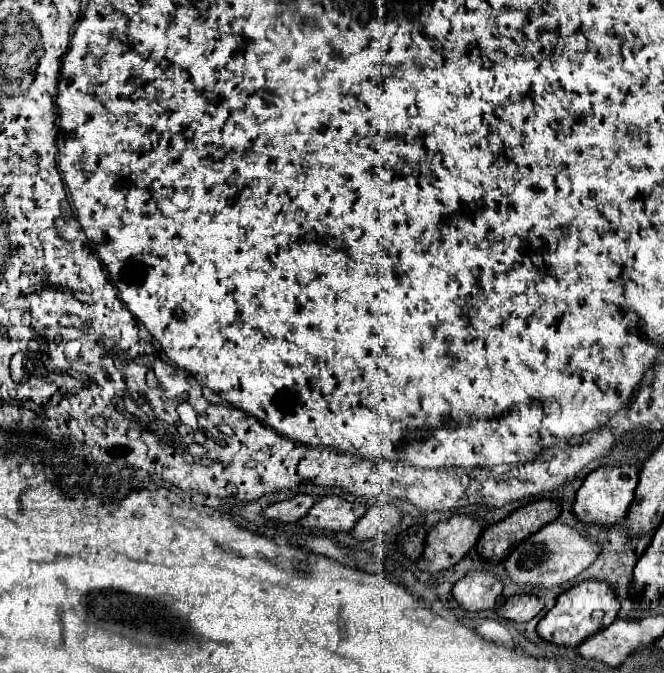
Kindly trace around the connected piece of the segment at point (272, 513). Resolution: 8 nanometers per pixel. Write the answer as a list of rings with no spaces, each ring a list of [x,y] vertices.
[[[306,494],[292,496],[284,502],[268,506],[264,510],[264,516],[268,520],[274,520],[274,522],[296,522],[312,508],[314,502],[316,502],[316,496],[306,496]]]

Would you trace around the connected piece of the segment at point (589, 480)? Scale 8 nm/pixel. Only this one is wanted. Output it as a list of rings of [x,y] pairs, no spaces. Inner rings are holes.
[[[604,466],[596,472],[590,472],[576,492],[576,502],[572,506],[572,514],[584,522],[584,524],[596,524],[602,528],[608,528],[612,524],[618,524],[626,518],[628,506],[632,504],[636,482],[638,482],[638,466]]]

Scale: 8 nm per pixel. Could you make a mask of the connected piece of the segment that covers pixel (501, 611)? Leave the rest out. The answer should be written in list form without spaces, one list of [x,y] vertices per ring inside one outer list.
[[[512,596],[500,608],[496,608],[496,614],[512,622],[528,622],[542,608],[544,608],[544,602],[538,600],[536,596]]]

